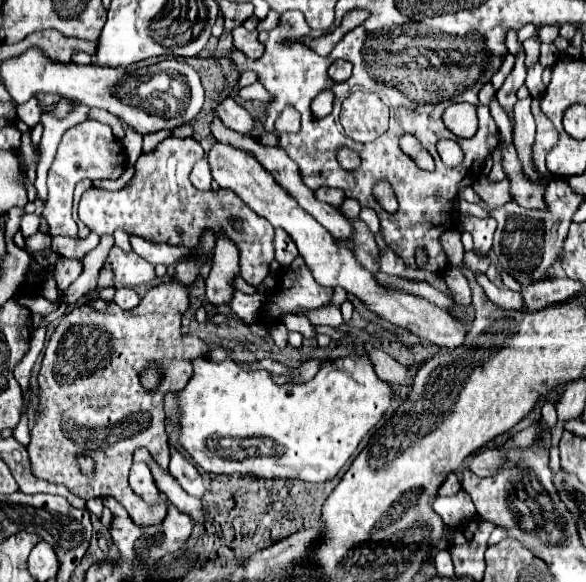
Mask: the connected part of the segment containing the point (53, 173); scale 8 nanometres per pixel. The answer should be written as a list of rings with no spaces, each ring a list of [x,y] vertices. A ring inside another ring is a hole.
[[[86,120],[62,136],[62,142],[58,146],[56,158],[48,170],[48,198],[46,208],[42,216],[46,218],[50,226],[50,236],[72,236],[76,238],[76,222],[72,218],[72,194],[74,186],[84,180],[96,180],[96,178],[118,178],[124,172],[124,150],[122,144],[118,146],[118,138],[112,134],[112,128],[108,124],[100,124],[96,120]]]

